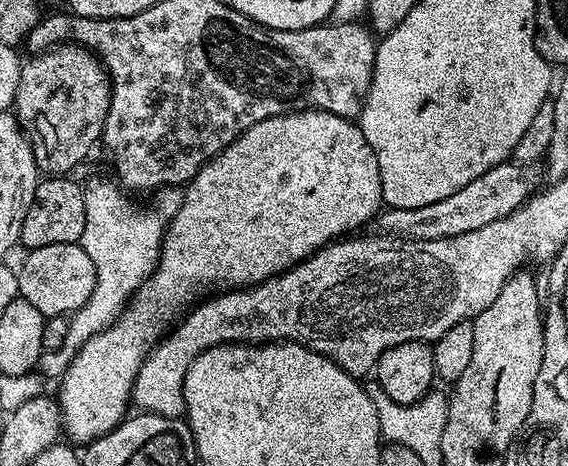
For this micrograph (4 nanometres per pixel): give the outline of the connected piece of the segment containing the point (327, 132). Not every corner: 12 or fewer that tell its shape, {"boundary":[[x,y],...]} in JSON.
{"boundary":[[293,110],[187,183],[151,276],[71,355],[73,443],[124,421],[199,290],[251,288],[380,213],[353,119]]}

